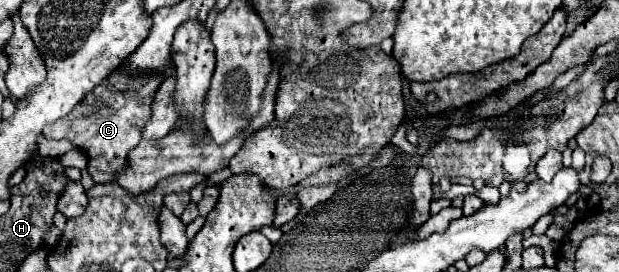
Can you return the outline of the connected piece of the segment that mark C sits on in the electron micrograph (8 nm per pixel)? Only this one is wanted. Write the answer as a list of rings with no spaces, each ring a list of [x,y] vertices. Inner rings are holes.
[[[144,72],[142,76],[136,76],[128,80],[128,90],[120,92],[116,90],[110,80],[102,80],[90,94],[84,96],[80,104],[76,104],[74,112],[64,116],[62,120],[48,124],[44,128],[46,138],[66,138],[76,148],[82,148],[88,156],[88,172],[92,174],[94,182],[114,182],[116,174],[122,172],[128,166],[128,152],[140,142],[142,128],[152,116],[152,100],[162,84],[164,74],[162,72]]]

